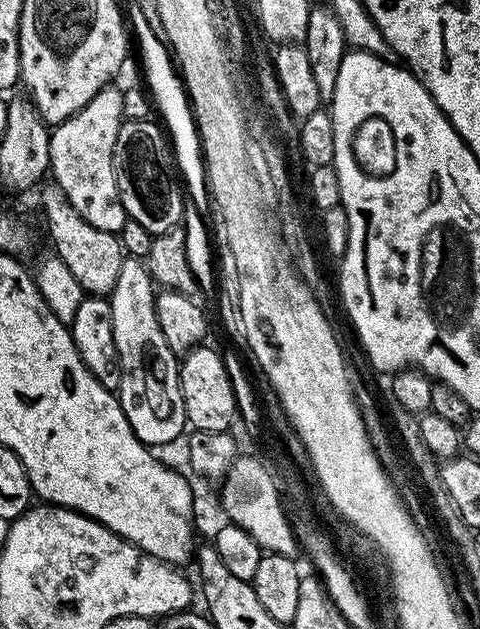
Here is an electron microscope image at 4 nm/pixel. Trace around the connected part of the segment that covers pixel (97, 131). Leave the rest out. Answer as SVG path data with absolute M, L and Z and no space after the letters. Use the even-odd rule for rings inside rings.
M111 85L84 109L80 109L63 123L57 124L50 133L50 169L53 182L68 197L72 209L101 231L121 232L128 218L124 205L118 196L116 173L114 172L114 150L116 133L120 133L124 122L122 113L122 91Z

